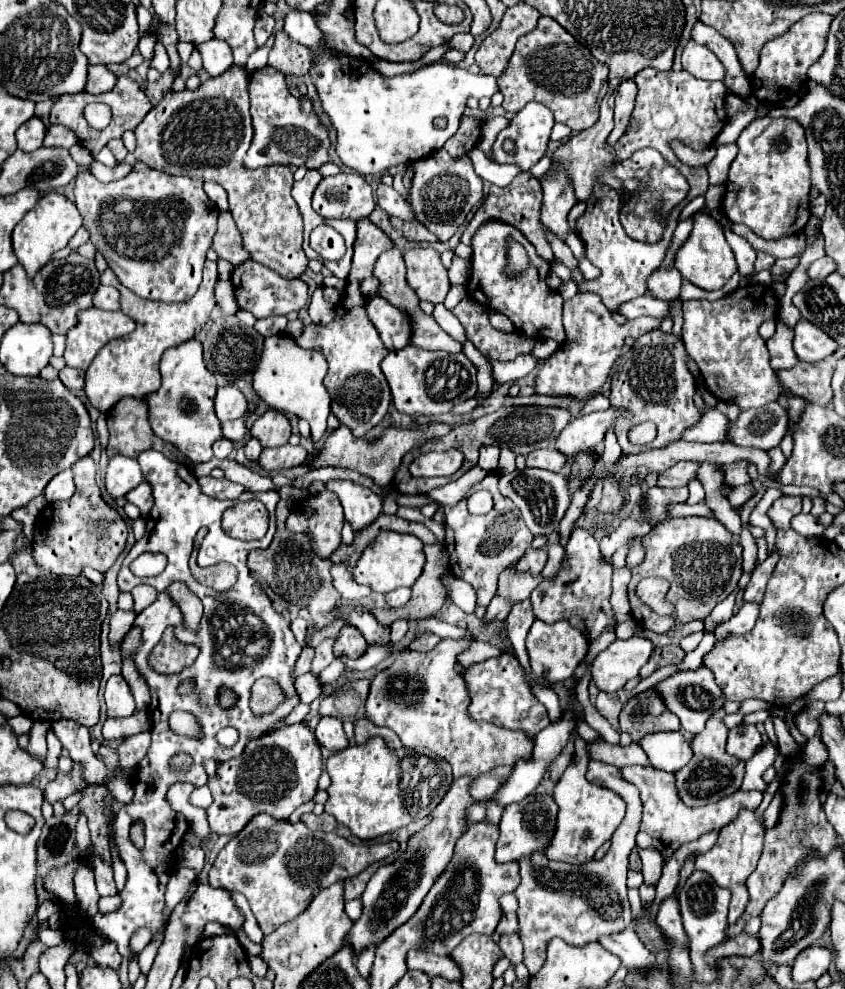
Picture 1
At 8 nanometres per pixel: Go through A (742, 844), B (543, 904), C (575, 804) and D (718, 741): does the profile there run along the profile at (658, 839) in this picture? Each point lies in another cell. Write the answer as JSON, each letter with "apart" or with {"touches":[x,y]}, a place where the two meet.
{"A":{"touches":[736,816]},"B":{"touches":[639,798]},"C":"apart","D":{"touches":[697,806]}}

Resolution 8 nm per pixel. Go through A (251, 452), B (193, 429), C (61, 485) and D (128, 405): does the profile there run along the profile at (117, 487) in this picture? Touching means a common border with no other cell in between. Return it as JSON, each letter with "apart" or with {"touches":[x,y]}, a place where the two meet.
{"A":"apart","B":"apart","C":"apart","D":{"touches":[124,455]}}

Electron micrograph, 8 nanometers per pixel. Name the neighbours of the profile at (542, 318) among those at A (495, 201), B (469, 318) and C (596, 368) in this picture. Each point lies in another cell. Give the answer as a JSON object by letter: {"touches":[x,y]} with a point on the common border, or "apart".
{"A":{"touches":[518,229]},"B":{"touches":[479,302]},"C":{"touches":[562,320]}}

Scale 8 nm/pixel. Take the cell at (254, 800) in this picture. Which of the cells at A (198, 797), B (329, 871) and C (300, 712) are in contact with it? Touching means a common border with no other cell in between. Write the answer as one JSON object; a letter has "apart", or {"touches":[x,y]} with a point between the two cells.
{"A":{"touches":[211,795]},"B":{"touches":[257,815]},"C":{"touches":[293,723]}}

